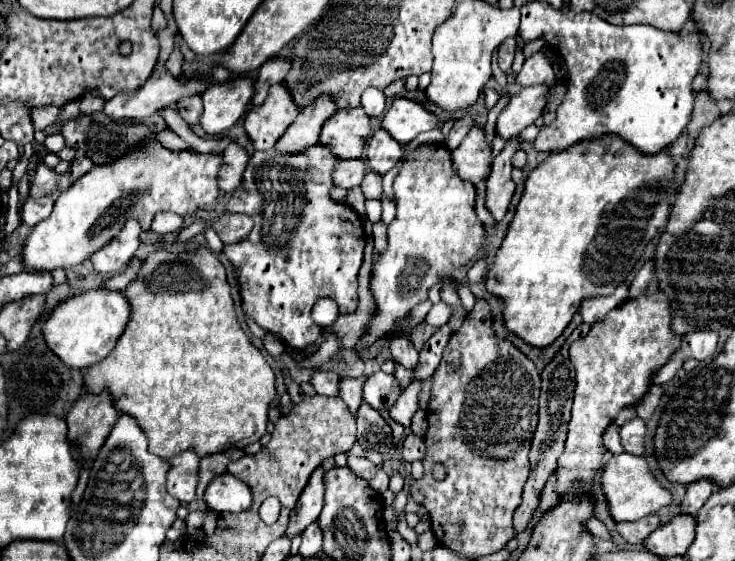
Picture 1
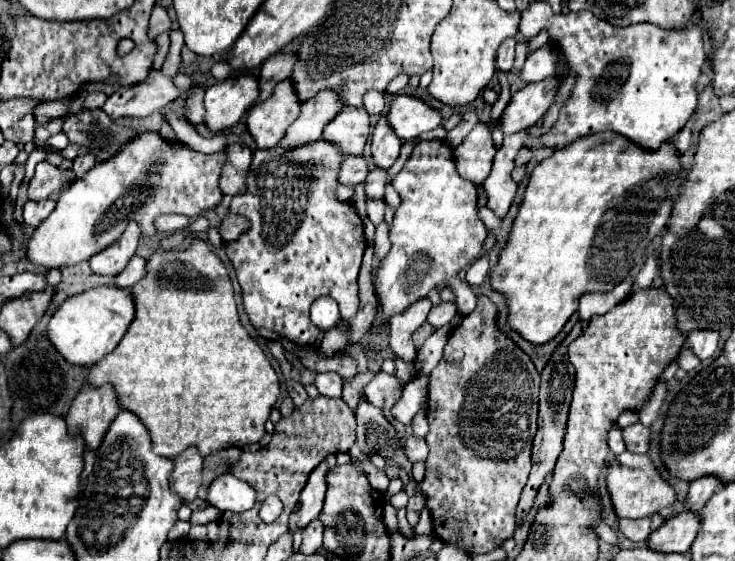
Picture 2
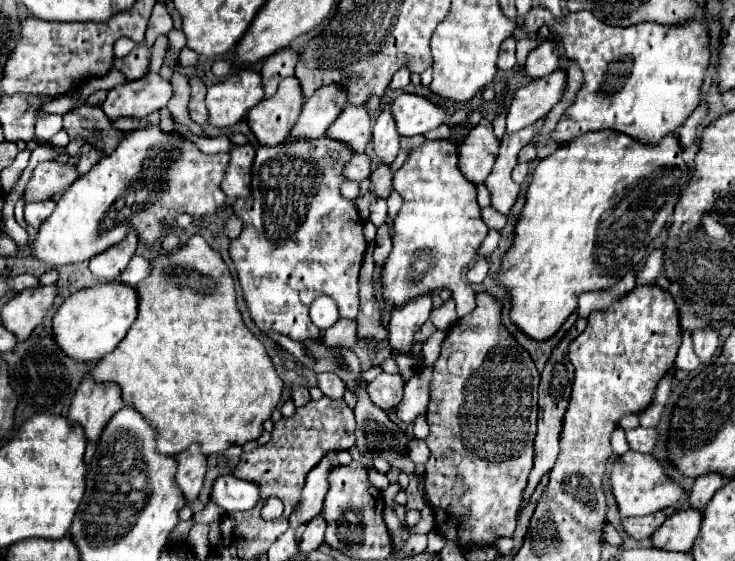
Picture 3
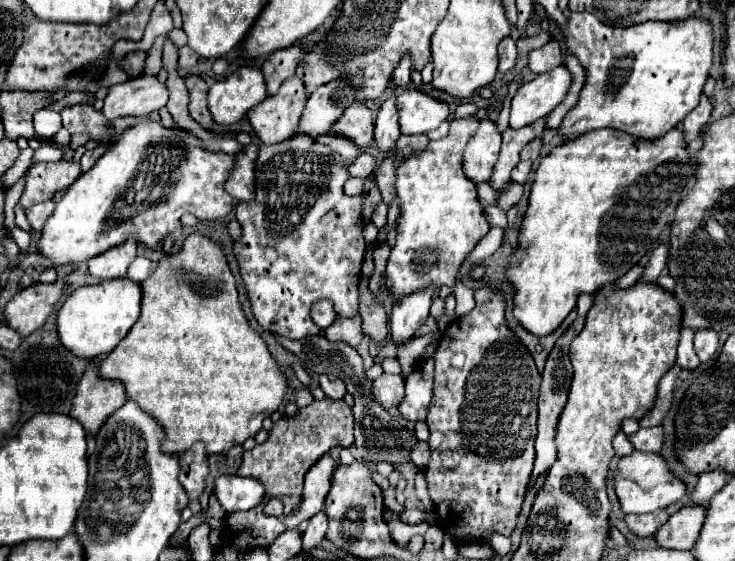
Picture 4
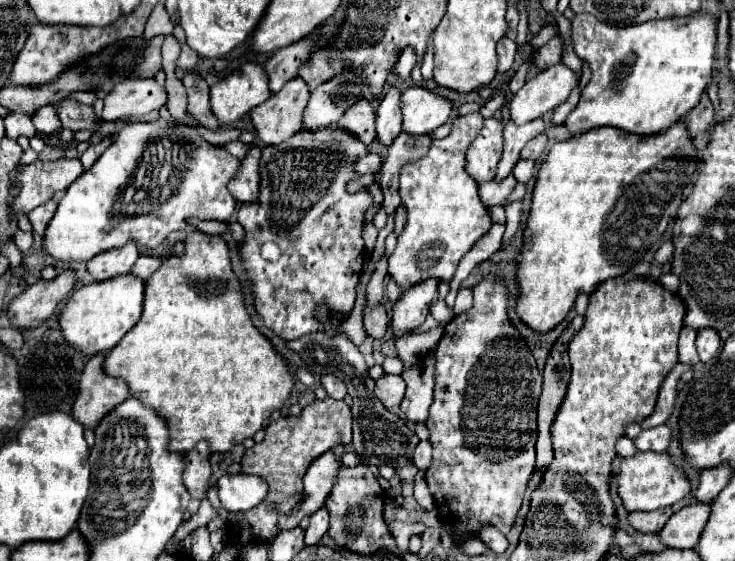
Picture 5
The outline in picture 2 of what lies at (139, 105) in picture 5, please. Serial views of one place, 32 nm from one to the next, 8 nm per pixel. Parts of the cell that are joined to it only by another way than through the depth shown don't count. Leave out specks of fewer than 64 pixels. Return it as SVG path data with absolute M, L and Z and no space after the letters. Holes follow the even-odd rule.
M152 70L148 80L132 86L120 86L114 94L108 96L102 110L112 118L144 118L156 110L162 110L178 98L178 90L172 78L166 78L162 72Z

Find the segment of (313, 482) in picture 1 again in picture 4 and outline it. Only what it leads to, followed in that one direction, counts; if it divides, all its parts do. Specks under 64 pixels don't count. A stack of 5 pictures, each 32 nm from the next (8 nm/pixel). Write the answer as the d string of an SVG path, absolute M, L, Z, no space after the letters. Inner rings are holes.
M330 454L322 456L318 462L312 464L304 478L302 502L288 516L282 516L286 528L298 528L302 520L312 518L324 508L324 500L328 496L328 488L332 486L332 472L336 470L336 466L338 464Z

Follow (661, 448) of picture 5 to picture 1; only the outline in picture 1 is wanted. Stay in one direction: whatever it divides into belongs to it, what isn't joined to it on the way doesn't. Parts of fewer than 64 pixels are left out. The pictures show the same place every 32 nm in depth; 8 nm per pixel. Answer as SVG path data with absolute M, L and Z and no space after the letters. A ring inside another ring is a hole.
M640 418L630 420L620 428L622 446L630 454L644 454L644 438L646 438L646 426Z

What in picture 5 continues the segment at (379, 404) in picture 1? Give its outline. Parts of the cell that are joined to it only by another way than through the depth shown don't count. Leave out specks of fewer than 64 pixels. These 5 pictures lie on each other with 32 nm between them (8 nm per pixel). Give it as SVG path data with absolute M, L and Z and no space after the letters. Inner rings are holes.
M384 374L380 380L376 380L374 394L376 394L376 398L378 398L386 408L398 406L398 404L402 402L402 398L404 398L404 392L406 392L406 384L404 384L402 376Z

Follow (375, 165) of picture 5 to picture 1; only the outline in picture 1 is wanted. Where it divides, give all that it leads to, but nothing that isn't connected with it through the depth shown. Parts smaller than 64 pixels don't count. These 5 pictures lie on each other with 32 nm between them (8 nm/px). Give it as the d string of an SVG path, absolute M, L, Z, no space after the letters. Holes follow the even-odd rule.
M340 160L334 170L334 184L342 188L354 188L362 184L362 178L366 174L364 160Z

